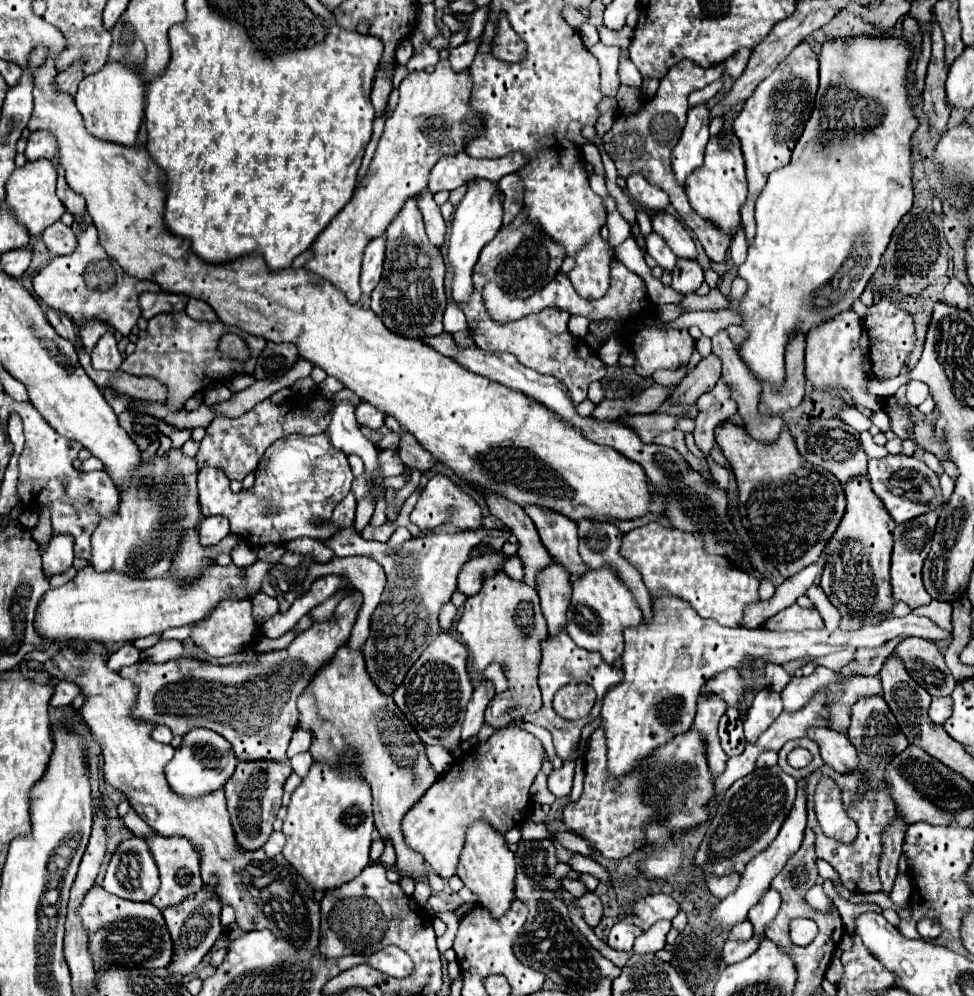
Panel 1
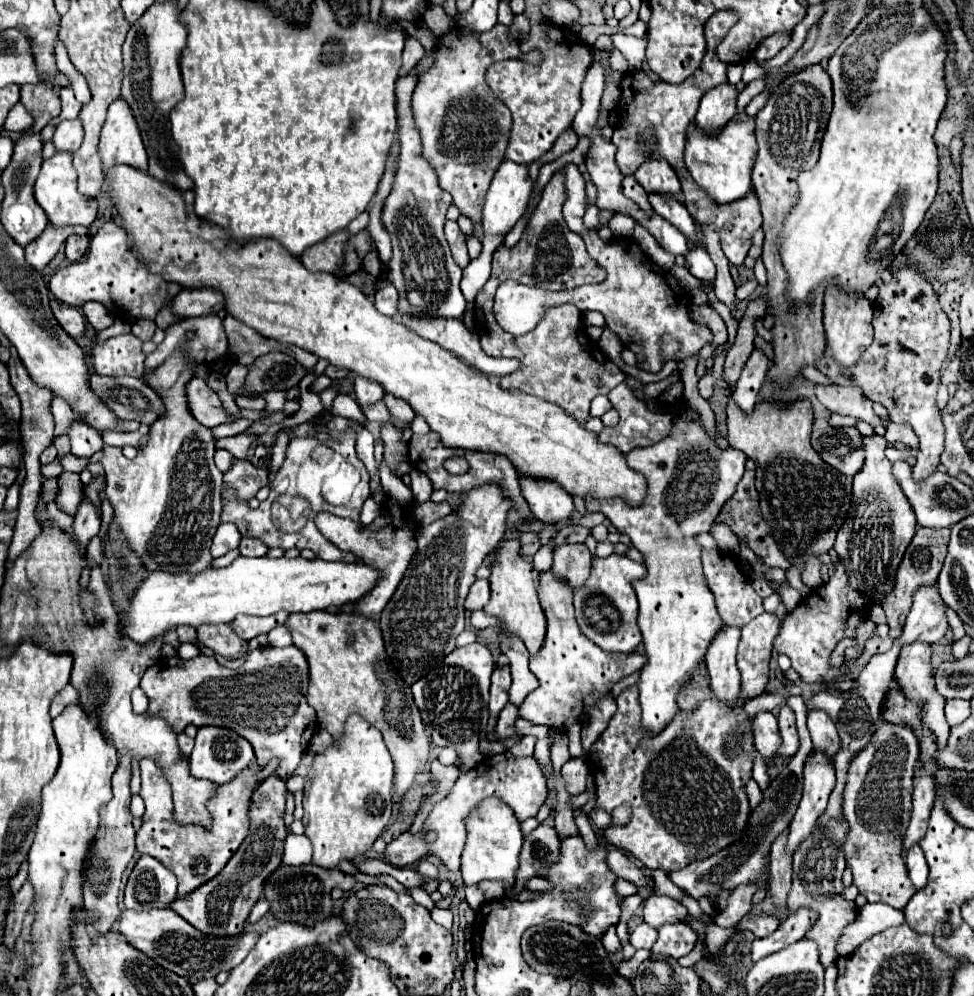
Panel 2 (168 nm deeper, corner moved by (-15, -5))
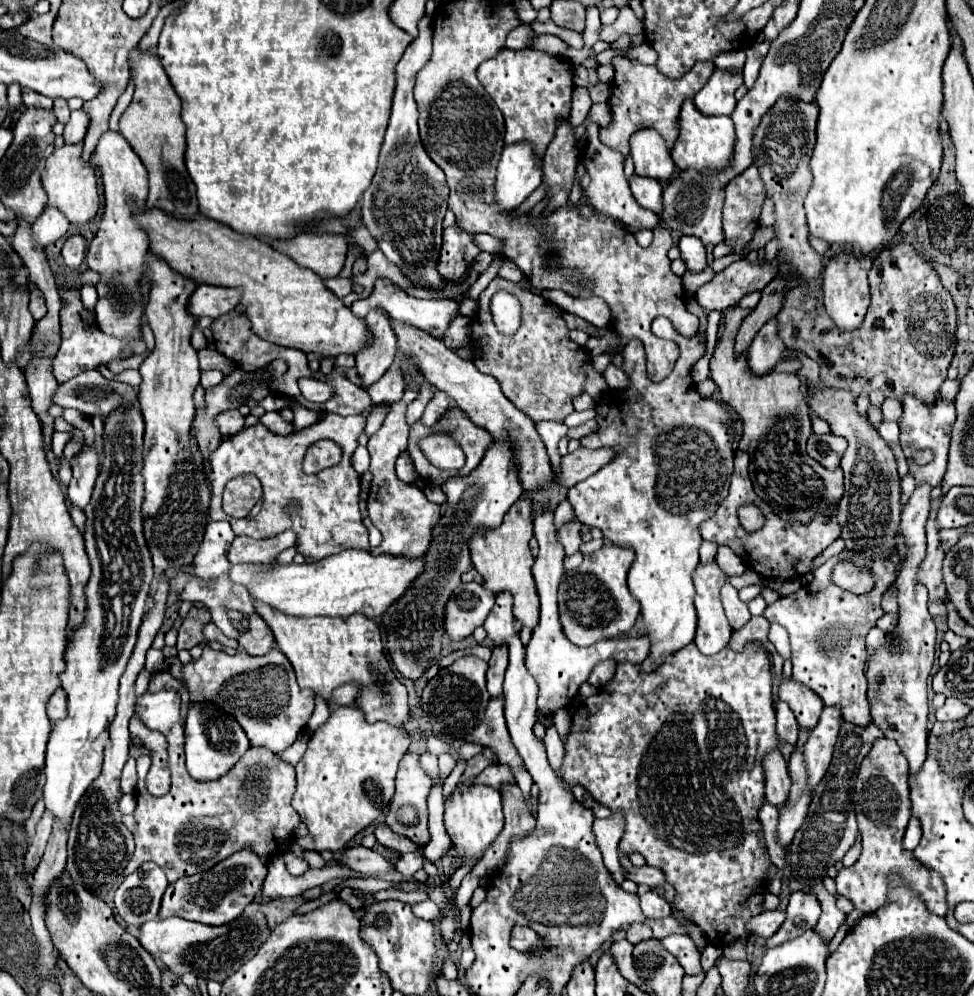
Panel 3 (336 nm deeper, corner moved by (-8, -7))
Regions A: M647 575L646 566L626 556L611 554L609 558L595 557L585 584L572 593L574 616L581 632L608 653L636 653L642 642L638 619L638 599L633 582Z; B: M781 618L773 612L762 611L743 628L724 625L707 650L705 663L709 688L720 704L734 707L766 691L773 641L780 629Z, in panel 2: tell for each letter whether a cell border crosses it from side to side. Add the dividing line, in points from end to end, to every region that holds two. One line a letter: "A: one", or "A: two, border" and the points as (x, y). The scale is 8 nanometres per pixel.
A: one
B: two, border (740, 629), (735, 660), (740, 678), (739, 697), (743, 701)

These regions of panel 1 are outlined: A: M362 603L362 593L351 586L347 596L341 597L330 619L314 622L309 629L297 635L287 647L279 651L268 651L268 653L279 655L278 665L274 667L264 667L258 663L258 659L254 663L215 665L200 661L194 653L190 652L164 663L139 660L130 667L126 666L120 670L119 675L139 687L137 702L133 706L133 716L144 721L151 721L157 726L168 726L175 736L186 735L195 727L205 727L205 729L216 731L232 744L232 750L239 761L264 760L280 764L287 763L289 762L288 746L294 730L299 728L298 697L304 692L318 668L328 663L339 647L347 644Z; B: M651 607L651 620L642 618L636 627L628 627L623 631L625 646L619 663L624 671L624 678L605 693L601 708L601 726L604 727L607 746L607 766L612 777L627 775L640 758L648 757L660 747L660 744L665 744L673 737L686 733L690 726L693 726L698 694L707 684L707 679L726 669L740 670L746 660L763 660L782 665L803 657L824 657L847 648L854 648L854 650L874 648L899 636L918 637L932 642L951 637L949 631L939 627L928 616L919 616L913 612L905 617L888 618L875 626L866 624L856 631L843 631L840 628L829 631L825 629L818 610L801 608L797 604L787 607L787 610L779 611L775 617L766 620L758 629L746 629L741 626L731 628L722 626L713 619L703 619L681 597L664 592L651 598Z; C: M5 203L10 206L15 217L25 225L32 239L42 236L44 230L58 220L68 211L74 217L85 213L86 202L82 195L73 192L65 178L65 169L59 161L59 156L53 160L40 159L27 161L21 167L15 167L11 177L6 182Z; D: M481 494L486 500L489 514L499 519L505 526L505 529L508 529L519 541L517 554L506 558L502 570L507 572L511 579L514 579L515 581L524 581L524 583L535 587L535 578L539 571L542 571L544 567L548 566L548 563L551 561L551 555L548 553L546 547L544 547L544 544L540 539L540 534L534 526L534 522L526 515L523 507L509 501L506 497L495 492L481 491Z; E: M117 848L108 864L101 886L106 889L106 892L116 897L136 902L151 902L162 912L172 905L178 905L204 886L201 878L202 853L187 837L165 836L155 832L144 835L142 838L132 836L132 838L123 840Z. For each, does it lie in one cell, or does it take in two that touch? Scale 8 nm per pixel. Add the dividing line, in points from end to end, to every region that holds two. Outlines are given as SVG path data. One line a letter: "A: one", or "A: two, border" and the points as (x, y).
A: one
B: two, border (760, 628), (775, 631), (824, 629)
C: two, border (53, 160), (53, 164), (56, 167), (55, 192), (67, 210)
D: two, border (517, 553), (523, 565), (523, 580)
E: two, border (141, 839), (145, 842), (157, 867), (160, 882), (151, 901)

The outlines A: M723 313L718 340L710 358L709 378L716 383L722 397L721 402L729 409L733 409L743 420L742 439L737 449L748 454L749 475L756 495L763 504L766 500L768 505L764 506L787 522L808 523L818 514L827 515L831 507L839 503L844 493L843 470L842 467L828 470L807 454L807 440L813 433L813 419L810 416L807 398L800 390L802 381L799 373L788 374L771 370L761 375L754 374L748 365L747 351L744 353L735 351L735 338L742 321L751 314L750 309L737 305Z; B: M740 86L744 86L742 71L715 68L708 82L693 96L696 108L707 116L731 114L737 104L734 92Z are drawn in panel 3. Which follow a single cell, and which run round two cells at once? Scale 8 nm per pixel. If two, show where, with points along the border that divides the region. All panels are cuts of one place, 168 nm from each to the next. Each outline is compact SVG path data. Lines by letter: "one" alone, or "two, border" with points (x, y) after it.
A: one
B: one

